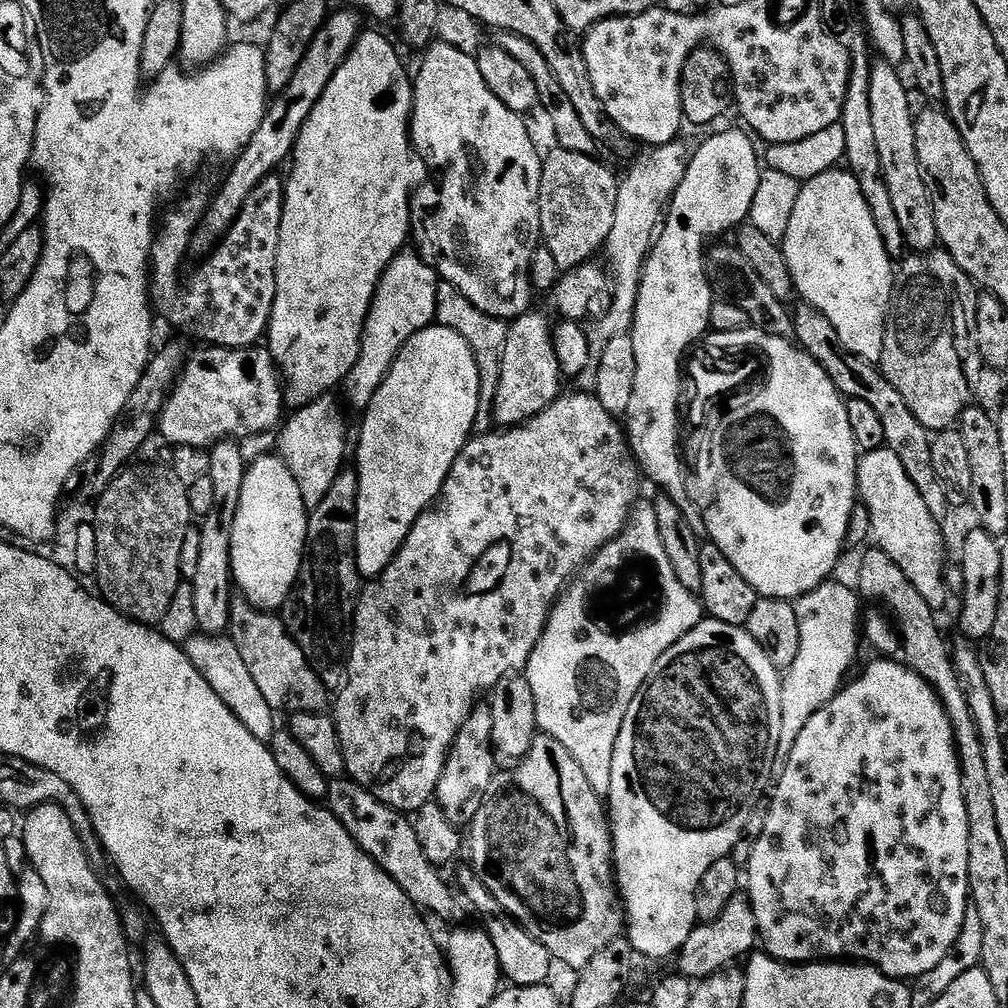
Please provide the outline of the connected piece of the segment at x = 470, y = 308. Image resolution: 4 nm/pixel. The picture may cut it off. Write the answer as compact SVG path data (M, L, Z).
M440 282L434 288L434 307L436 309L435 323L442 328L454 330L466 338L470 350L474 350L474 362L478 362L478 374L480 375L480 397L478 398L478 414L474 414L473 436L484 436L493 431L494 398L498 390L498 378L502 370L502 354L508 337L508 324L505 321L494 318L490 314L482 314L462 290L454 286Z

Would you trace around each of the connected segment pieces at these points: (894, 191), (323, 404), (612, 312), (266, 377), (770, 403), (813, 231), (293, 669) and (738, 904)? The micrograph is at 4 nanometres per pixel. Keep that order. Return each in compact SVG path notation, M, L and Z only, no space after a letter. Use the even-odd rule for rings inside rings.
M875 61L874 68L869 71L870 78L870 110L873 115L874 137L877 142L878 158L881 160L881 174L890 190L890 202L894 202L894 211L898 222L902 226L904 243L913 253L927 254L937 247L938 237L934 226L934 210L928 197L926 186L922 182L922 170L918 162L916 149L916 122L912 104L908 101L910 91L900 80L900 73L891 64L884 61Z
M329 394L312 400L305 408L295 409L283 421L280 432L280 449L278 455L284 460L298 482L298 490L302 490L305 508L311 510L326 498L330 486L334 486L334 478L345 467L344 455L349 455L348 424L340 413L341 401Z
M680 142L657 144L644 150L644 153L629 166L628 177L625 180L623 177L619 181L618 206L614 210L614 230L610 230L610 238L606 245L606 256L608 252L608 260L612 263L612 268L610 267L612 305L609 306L608 313L601 318L600 325L596 328L597 341L603 342L615 336L623 336L631 329L632 314L636 311L636 299L640 293L640 277L644 270L644 261L648 259L648 254L652 251L654 237L661 227L662 213L686 174L689 159L689 149L684 149Z
M200 346L200 349L193 351L188 359L184 361L183 369L176 381L176 385L172 387L172 392L168 396L168 401L165 402L160 410L158 417L158 432L159 435L164 435L172 444L177 444L180 448L204 448L210 450L214 445L220 444L223 440L231 440L233 442L245 442L251 436L260 436L263 432L268 432L272 427L275 429L277 425L285 419L286 405L284 402L284 386L282 377L277 369L276 361L272 359L268 353L267 347L253 346L251 348L217 348L215 346Z
M749 326L743 328L741 332L713 332L709 331L707 333L706 339L709 344L715 346L725 346L725 345L738 345L746 344L759 348L764 348L764 352L768 352L768 357L772 358L776 365L776 369L770 374L766 382L767 391L764 391L762 398L757 398L753 403L750 404L749 408L744 408L744 412L740 412L736 416L731 416L730 422L726 426L723 436L720 438L720 445L716 448L716 457L714 458L714 474L716 475L716 499L715 505L712 507L712 510L708 512L708 520L705 524L704 532L706 533L707 539L711 543L718 546L718 550L722 550L722 554L726 554L726 558L730 558L730 562L734 566L734 570L738 570L738 574L742 574L742 578L746 578L746 582L750 582L750 586L754 586L757 597L767 598L770 600L786 600L789 602L794 602L799 596L805 596L810 590L814 590L820 584L825 583L829 579L828 576L836 568L836 563L840 560L840 551L846 548L846 538L847 530L850 526L851 512L858 504L858 493L856 490L856 461L858 459L858 449L856 443L854 442L854 430L850 430L850 418L846 418L846 400L845 397L841 396L840 392L834 386L834 382L830 378L830 374L826 374L826 370L822 370L822 366L818 362L808 359L808 353L801 350L791 339L775 336L774 334L766 334L760 328L755 326ZM784 363L793 364L793 368L789 370Z
M837 166L831 171L803 181L790 226L782 241L782 251L792 275L792 287L797 297L811 308L817 308L834 326L841 346L851 354L879 365L884 349L884 326L888 323L888 306L894 295L894 261L888 257L886 246L879 236L874 214L863 196L862 186L851 170Z
M233 599L230 606L230 638L234 646L238 646L242 662L246 662L251 676L254 677L254 683L258 690L262 690L266 702L270 702L273 712L324 712L327 704L329 707L329 689L324 687L318 674L314 674L306 654L302 654L298 642L294 642L279 615L263 612L249 600Z
M738 894L730 902L730 906L726 906L726 910L718 914L718 918L697 923L692 929L690 938L686 938L686 942L678 953L679 975L686 976L693 982L699 982L707 976L713 976L716 972L723 972L729 966L735 965L732 963L739 956L747 957L755 949L752 947L757 947L757 944L758 933L752 904L747 895Z

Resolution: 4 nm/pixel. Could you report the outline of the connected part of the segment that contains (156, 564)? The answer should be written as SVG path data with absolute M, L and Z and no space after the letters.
M139 464L125 468L114 478L114 482L110 482L105 492L99 493L100 501L95 501L98 562L94 581L100 587L99 595L110 607L117 608L123 616L129 616L139 624L158 626L162 618L166 618L166 610L170 610L174 590L178 590L182 583L182 542L186 542L186 530L193 527L194 517L190 510L186 480L172 468L163 468L160 464Z

